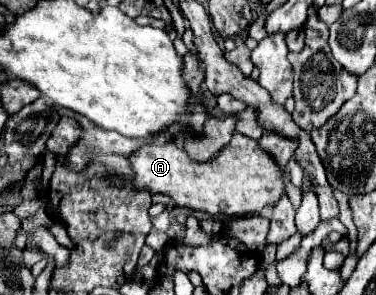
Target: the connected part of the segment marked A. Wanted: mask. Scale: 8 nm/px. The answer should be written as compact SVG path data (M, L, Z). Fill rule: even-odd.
M235 133L231 143L225 145L213 159L205 163L191 161L177 141L163 145L143 145L131 157L131 165L137 173L135 187L147 187L151 193L169 195L179 207L205 211L209 215L245 217L261 213L265 207L275 207L285 191L285 171L277 161L259 147L255 139Z

